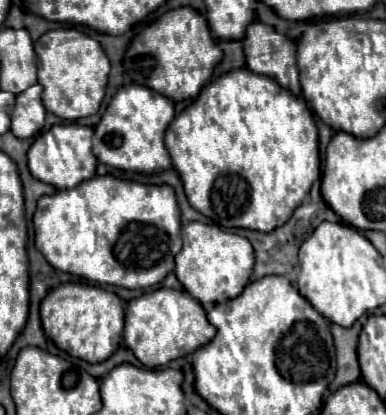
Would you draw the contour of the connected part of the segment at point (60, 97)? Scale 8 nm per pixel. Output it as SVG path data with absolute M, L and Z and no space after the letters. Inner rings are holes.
M56 28L34 42L34 52L38 82L44 88L42 102L48 112L62 120L78 120L98 112L110 74L110 62L94 38L76 28Z

